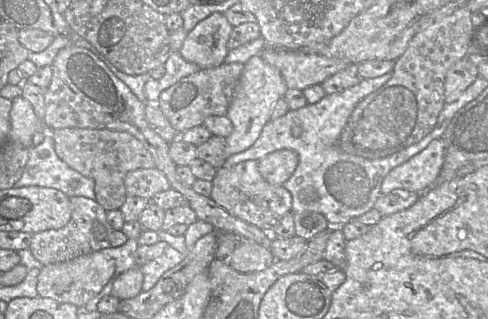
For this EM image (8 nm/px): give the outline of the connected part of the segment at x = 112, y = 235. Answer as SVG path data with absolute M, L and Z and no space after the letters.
M83 196L69 197L70 221L62 228L45 230L32 235L29 246L34 257L43 265L69 261L93 251L122 246L129 239L122 230L115 230L107 221L106 210L95 200Z

